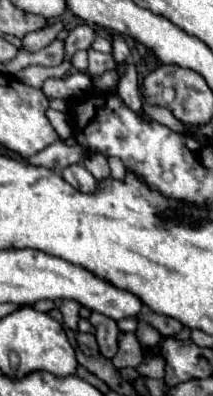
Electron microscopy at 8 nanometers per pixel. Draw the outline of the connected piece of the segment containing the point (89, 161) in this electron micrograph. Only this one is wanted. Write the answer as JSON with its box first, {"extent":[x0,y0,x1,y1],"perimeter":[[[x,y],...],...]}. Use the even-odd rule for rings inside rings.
{"extent":[83,153,109,179],"perimeter":[[[99,153],[87,155],[87,157],[83,159],[83,165],[85,165],[85,169],[87,169],[95,179],[105,179],[105,177],[109,177],[107,157],[103,157],[103,155],[99,155]]]}

